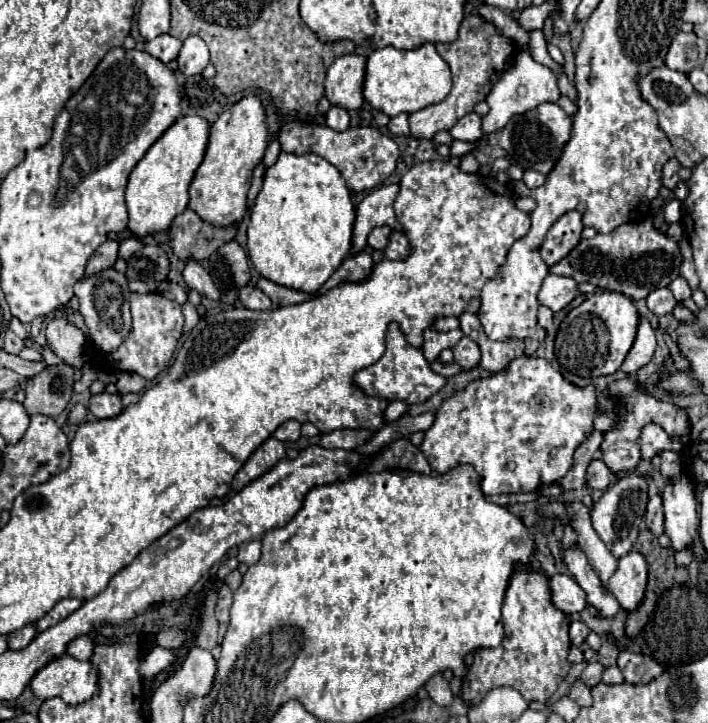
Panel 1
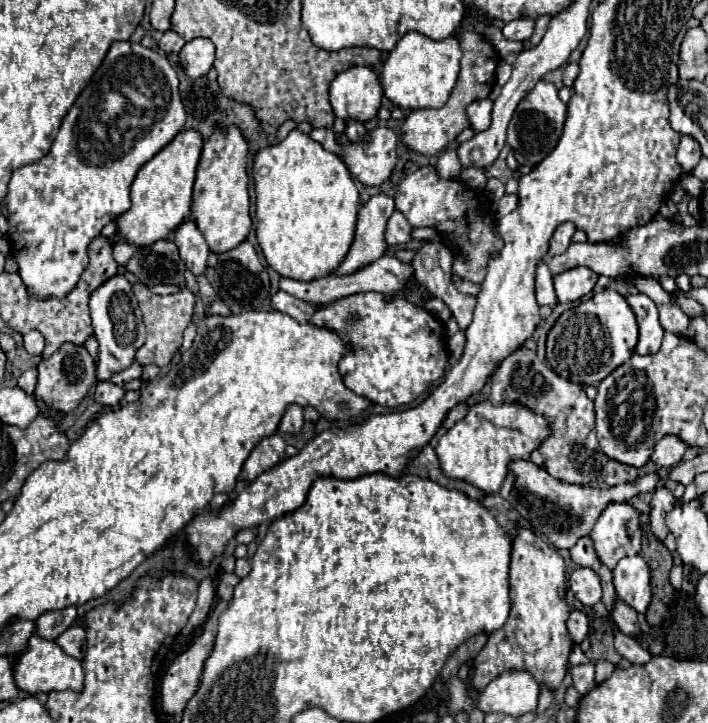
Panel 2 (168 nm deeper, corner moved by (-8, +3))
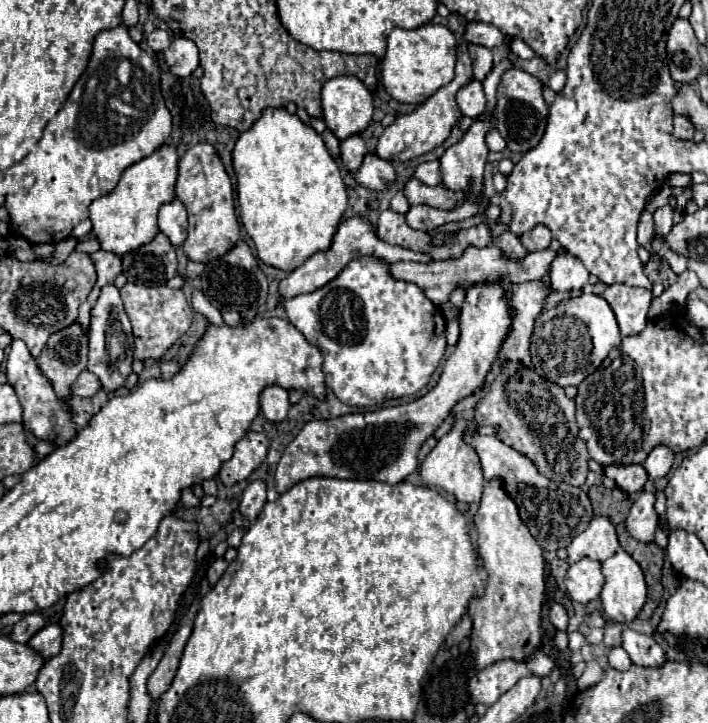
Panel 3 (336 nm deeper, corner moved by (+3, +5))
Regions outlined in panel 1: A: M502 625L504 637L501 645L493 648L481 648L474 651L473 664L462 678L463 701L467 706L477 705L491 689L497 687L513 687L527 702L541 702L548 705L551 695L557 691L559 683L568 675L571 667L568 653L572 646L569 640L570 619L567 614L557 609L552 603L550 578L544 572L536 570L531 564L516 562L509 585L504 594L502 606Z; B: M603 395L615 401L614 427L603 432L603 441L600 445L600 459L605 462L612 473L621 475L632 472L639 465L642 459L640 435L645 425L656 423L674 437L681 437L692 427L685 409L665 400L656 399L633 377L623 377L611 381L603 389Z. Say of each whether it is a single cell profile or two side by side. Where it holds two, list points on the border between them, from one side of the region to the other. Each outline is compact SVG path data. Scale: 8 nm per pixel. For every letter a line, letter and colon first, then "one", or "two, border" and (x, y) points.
A: one
B: one

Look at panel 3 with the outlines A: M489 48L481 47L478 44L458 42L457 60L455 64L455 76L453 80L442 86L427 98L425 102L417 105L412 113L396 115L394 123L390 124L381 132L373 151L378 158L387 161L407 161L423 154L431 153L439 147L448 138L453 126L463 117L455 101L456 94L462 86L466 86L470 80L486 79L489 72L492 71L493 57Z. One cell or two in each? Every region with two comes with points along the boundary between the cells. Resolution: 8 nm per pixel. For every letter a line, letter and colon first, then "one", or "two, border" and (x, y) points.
A: two, border (467, 43), (471, 61), (473, 78)

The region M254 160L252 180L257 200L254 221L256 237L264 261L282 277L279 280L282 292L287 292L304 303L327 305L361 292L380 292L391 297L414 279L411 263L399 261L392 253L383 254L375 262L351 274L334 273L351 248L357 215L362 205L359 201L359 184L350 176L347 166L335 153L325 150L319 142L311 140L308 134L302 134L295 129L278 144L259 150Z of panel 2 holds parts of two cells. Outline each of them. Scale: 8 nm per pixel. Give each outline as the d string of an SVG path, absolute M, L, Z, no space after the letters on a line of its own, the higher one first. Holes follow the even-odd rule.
M297 129L291 130L278 144L259 150L254 160L252 180L257 200L254 227L264 261L282 278L301 282L318 280L334 273L351 248L362 205L359 201L359 184L350 176L345 163Z
M386 253L377 258L375 262L367 264L367 266L363 266L351 274L338 275L332 273L325 276L325 278L318 278L318 280L310 280L309 282L281 278L279 288L282 292L287 292L287 294L291 294L291 296L304 303L327 305L345 298L345 296L360 294L361 292L380 292L380 294L391 297L392 294L404 289L406 283L411 282L413 279L414 273L411 263L401 262L394 254Z

